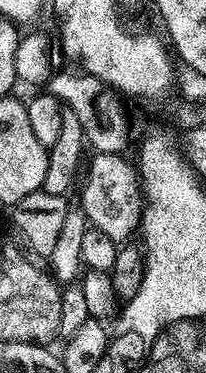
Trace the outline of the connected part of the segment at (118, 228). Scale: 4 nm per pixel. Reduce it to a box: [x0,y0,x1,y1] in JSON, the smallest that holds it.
[80,152,144,243]

